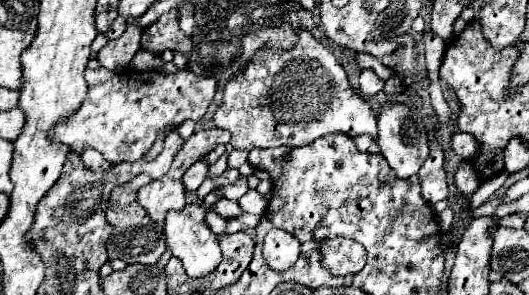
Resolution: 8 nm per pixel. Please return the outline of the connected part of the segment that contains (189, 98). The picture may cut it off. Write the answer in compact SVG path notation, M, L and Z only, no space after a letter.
M87 69L85 79L89 83L87 97L73 117L51 129L51 141L65 143L75 153L97 149L111 163L133 163L141 159L167 123L179 125L187 119L199 121L215 95L215 79L199 77L189 69L179 69L171 75L159 71L119 73L109 69Z

